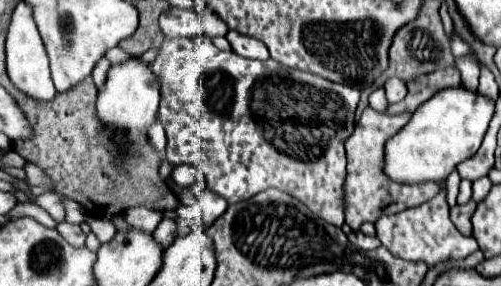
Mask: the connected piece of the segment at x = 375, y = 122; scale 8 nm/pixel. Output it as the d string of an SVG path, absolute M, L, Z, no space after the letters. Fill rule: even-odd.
M366 107L362 111L360 121L356 123L354 133L346 141L346 155L348 155L348 169L344 181L344 215L346 223L356 231L364 221L376 221L378 213L398 213L408 207L416 207L430 199L430 191L434 193L434 183L422 185L398 185L390 183L386 175L382 175L382 151L388 137L398 133L408 121L410 113L402 115L384 115Z

